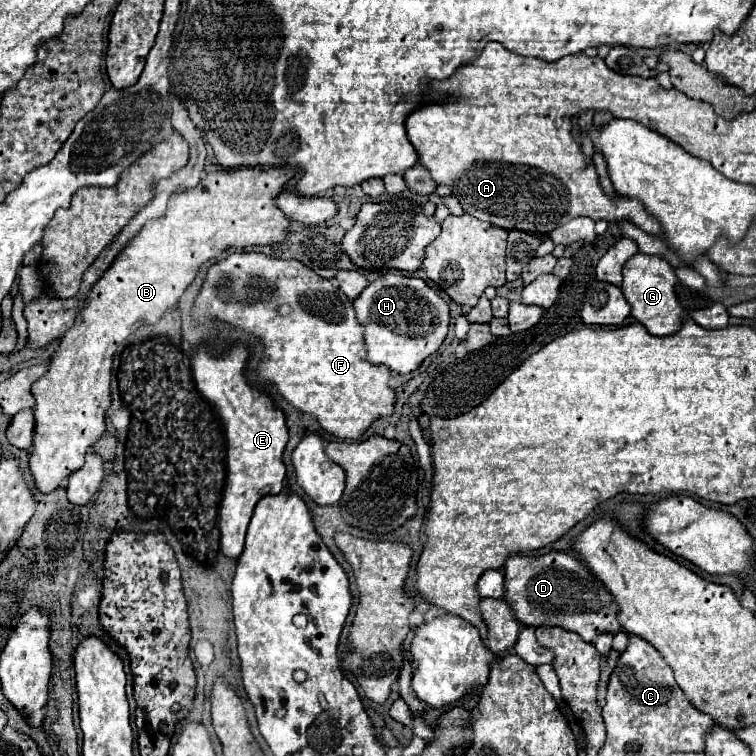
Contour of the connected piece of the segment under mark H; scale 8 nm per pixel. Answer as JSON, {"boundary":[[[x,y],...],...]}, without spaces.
{"boundary":[[[389,272],[383,278],[371,282],[363,294],[353,300],[359,322],[365,328],[367,360],[375,366],[385,364],[397,374],[409,374],[421,366],[421,362],[435,354],[443,344],[451,316],[449,304],[441,298],[425,280],[415,276],[403,276]]]}

